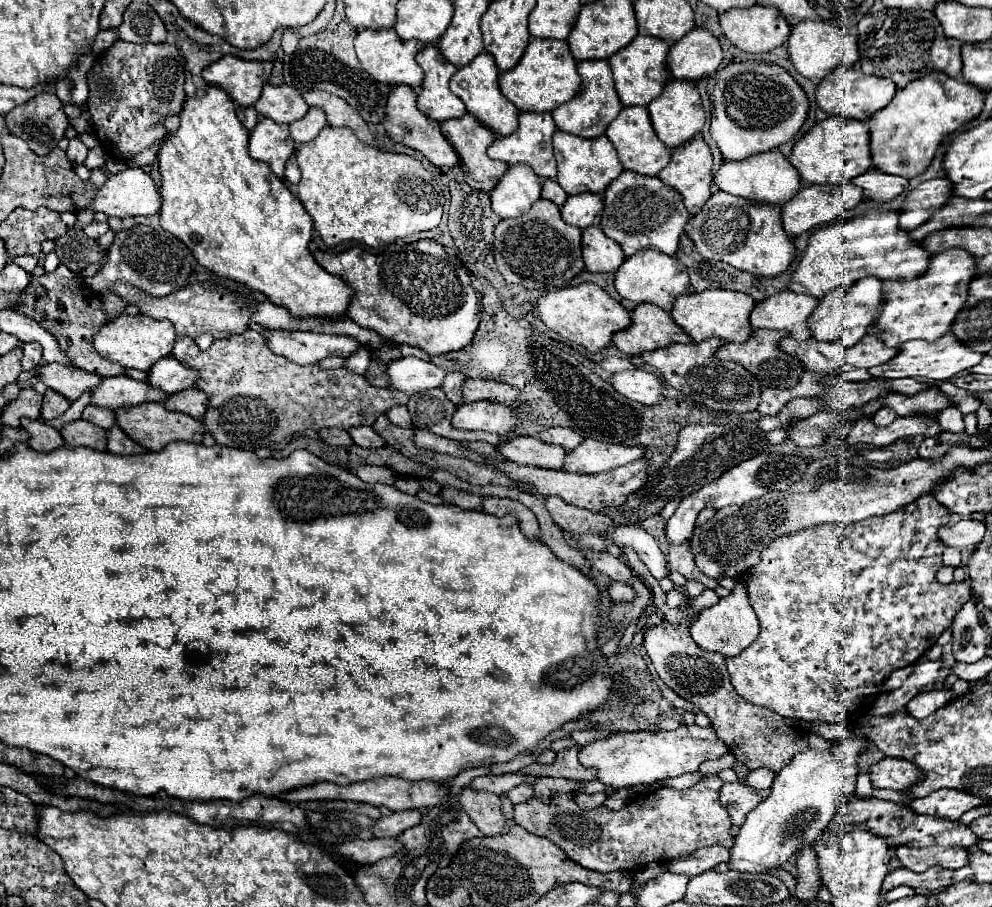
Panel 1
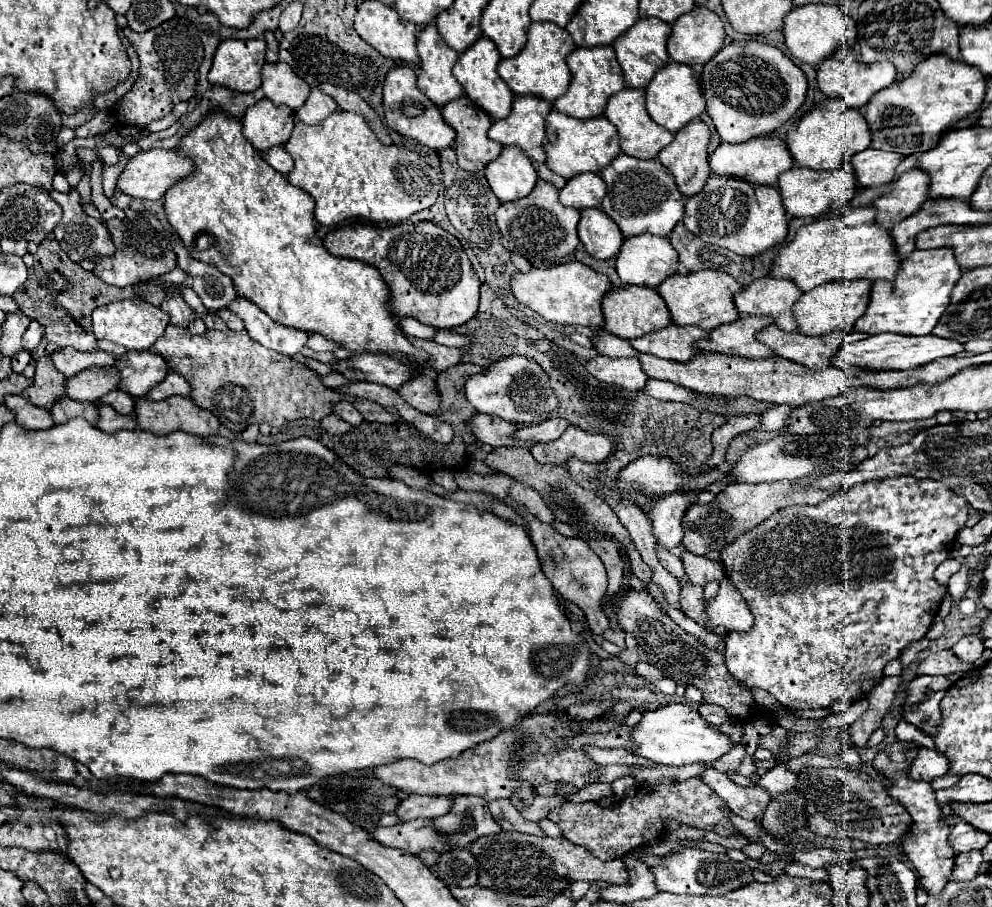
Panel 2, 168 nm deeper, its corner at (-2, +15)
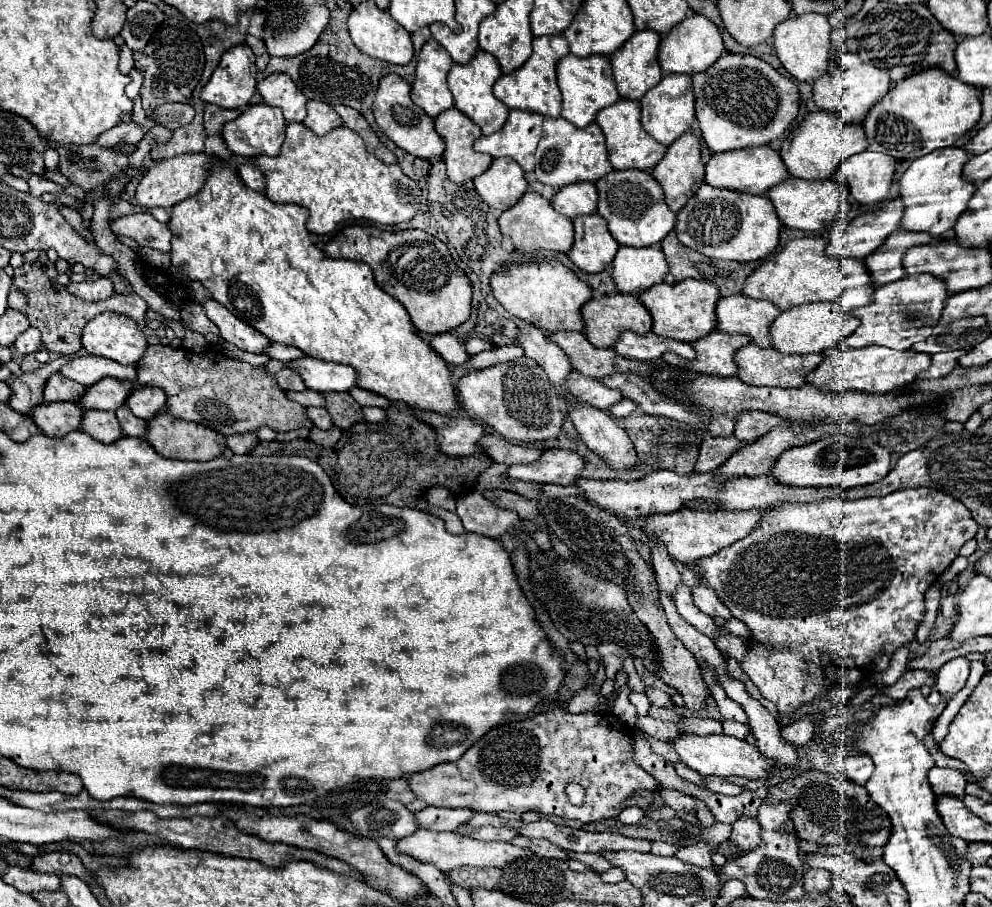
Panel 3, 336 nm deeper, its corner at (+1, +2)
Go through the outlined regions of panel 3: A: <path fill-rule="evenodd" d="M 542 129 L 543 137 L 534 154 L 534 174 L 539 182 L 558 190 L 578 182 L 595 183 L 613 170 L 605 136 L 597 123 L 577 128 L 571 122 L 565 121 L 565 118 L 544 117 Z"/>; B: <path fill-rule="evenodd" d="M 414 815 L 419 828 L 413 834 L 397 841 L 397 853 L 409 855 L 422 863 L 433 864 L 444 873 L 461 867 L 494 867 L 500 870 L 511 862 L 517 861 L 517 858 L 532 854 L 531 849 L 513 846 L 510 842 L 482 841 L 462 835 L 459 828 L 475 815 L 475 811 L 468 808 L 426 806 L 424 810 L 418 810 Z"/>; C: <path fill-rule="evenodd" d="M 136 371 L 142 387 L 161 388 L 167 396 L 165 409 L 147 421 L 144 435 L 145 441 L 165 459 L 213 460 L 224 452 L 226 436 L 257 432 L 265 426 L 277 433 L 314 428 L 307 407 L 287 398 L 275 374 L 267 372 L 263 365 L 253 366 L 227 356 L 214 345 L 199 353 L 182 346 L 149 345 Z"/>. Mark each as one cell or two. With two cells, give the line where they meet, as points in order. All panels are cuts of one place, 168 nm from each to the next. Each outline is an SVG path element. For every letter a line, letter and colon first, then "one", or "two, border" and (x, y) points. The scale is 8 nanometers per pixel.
A: one
B: two, border (419, 828), (422, 827), (436, 831), (458, 831)
C: two, border (163, 411), (175, 417), (207, 425), (211, 429), (218, 430), (225, 437)

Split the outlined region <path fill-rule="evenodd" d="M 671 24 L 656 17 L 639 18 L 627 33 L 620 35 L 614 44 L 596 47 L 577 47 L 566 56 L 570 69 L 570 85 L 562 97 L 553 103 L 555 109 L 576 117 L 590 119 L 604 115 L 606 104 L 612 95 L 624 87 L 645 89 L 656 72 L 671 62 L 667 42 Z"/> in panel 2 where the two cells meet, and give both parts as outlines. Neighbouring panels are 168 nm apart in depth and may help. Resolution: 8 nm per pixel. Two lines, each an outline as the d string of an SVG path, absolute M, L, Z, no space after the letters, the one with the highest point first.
M656 17L639 18L627 33L620 35L612 44L618 64L622 69L625 87L645 89L648 87L656 72L671 62L667 50L667 42L671 33L671 24Z
M612 44L596 47L576 46L576 49L566 56L566 64L571 73L570 85L566 93L553 103L555 109L576 119L590 119L604 115L610 97L625 87L622 69Z

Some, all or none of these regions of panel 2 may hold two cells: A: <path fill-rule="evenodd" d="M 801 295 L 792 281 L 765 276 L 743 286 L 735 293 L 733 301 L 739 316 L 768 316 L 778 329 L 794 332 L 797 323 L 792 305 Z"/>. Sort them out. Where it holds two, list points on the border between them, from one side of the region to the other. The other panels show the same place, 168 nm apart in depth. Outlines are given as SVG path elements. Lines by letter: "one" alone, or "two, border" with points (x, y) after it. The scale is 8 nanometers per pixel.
A: one

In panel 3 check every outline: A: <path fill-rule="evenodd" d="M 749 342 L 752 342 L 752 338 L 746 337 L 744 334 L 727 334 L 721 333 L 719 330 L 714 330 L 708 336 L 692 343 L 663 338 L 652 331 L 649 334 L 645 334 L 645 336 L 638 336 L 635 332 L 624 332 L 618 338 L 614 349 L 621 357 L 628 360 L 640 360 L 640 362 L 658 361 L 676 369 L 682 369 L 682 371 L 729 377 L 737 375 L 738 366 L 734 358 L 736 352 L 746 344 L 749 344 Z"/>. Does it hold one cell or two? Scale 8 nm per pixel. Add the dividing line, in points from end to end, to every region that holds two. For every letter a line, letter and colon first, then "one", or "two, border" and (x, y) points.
A: two, border (692, 343), (696, 353), (694, 357), (683, 357), (668, 351), (662, 357), (662, 361)

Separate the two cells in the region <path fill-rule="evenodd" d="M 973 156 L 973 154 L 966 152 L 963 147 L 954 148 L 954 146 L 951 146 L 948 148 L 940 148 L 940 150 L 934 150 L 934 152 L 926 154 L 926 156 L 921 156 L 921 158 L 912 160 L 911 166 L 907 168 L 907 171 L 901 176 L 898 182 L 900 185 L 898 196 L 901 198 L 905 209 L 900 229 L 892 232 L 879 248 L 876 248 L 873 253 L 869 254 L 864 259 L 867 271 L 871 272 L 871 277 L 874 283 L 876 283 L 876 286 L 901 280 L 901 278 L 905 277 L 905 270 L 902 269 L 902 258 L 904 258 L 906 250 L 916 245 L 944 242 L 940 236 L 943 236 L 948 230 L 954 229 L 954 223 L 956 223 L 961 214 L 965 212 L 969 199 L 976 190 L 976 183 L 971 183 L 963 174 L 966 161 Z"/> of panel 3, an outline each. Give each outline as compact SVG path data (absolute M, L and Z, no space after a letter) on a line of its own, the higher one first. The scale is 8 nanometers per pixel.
M940 148L926 156L912 160L911 166L901 176L899 198L903 202L905 214L900 229L910 232L928 233L940 237L954 229L954 223L965 212L969 199L976 190L976 183L971 183L963 174L966 161L974 155L962 148Z
M898 229L892 232L879 248L866 256L865 266L867 271L871 272L876 286L901 280L906 275L905 270L902 269L902 258L906 250L916 245L940 242L944 240L940 237L932 237L932 234Z

